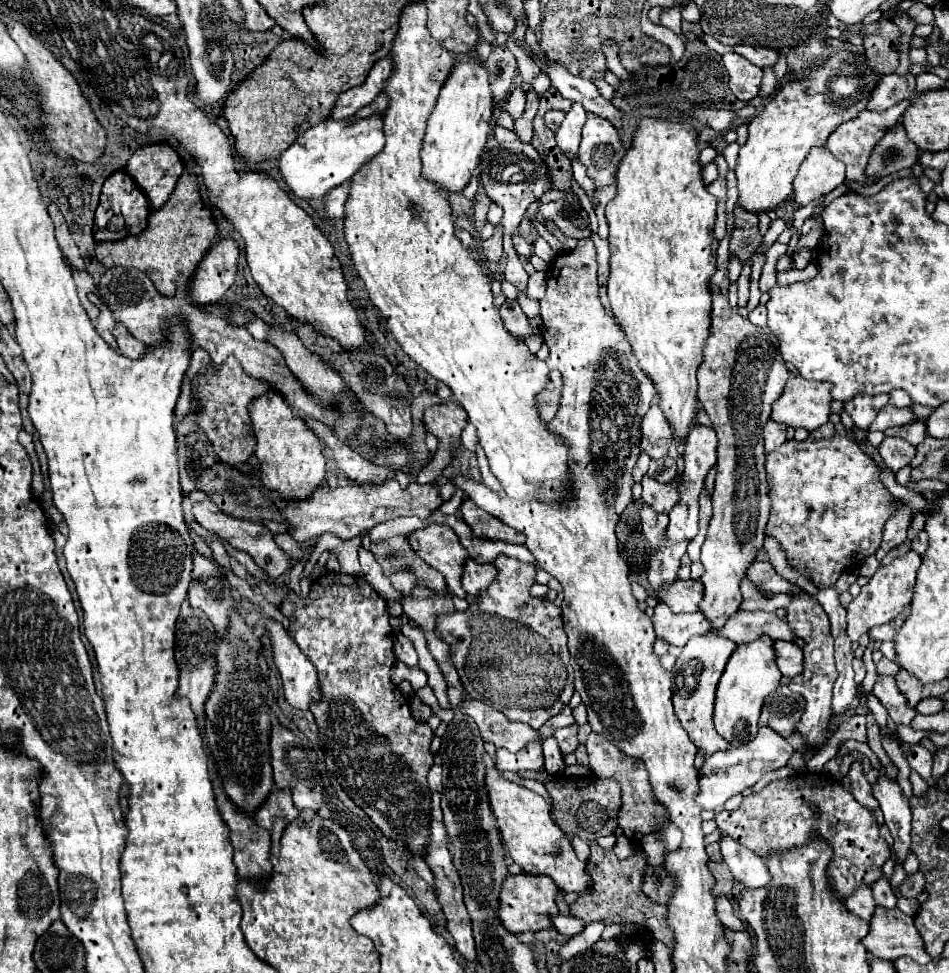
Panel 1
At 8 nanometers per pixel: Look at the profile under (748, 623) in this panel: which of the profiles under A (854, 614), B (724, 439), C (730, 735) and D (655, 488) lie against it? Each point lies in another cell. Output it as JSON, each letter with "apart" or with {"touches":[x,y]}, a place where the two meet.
{"A":"apart","B":{"touches":[726,620]},"C":{"touches":[757,638]},"D":"apart"}

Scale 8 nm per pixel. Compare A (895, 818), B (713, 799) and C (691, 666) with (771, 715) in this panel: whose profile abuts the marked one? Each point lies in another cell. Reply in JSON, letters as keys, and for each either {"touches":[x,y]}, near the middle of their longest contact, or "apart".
{"A":"apart","B":{"touches":[773,730]},"C":"apart"}

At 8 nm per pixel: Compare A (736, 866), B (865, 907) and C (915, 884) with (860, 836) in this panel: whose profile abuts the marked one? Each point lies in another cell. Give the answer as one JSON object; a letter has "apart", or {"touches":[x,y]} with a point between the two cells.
{"A":{"touches":[745,846]},"B":{"touches":[856,890]},"C":"apart"}

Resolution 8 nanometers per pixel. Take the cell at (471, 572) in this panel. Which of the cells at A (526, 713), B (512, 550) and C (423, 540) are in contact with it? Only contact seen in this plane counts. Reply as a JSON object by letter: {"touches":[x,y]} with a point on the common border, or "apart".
{"A":{"touches":[493,583]},"B":{"touches":[480,563]},"C":{"touches":[461,577]}}

